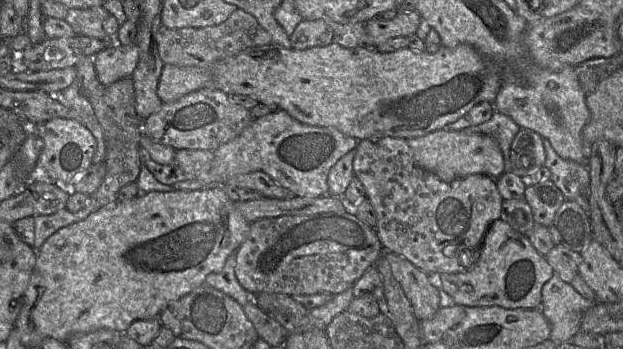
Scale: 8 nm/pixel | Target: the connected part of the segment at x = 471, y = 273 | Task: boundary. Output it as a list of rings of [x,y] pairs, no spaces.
[[[498,219],[493,221],[487,229],[478,251],[479,255],[476,261],[471,264],[471,259],[465,264],[465,268],[470,265],[470,269],[434,276],[438,287],[448,302],[468,307],[499,306],[505,309],[540,309],[542,287],[553,276],[554,270],[546,258],[536,251],[526,235],[515,231],[506,222]]]

